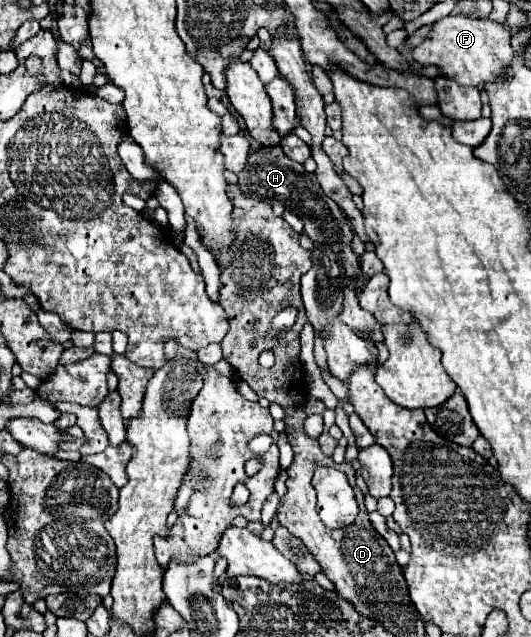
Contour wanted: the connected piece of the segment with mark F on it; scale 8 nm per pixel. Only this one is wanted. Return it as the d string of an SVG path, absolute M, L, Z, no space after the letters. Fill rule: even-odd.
M443 17L433 25L433 31L427 41L423 41L413 51L413 59L421 67L437 67L439 75L465 85L483 85L483 83L499 83L507 77L507 67L513 61L513 47L509 43L509 31L493 23L491 19L467 19L459 17Z

